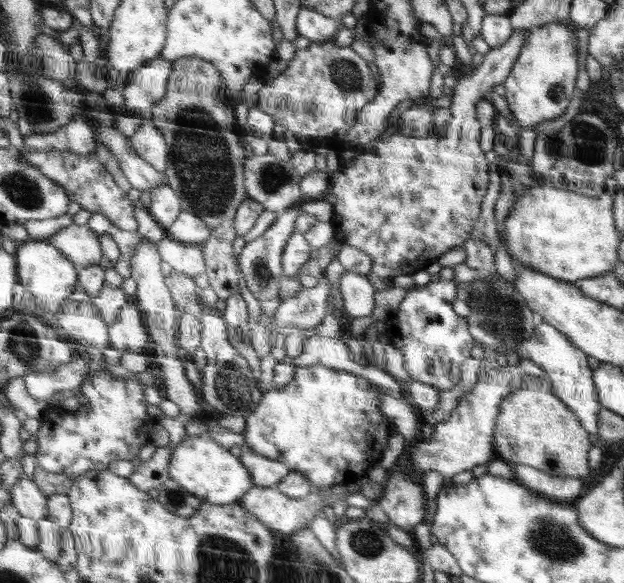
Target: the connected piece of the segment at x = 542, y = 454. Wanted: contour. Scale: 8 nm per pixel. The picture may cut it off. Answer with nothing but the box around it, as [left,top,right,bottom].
[493,388,592,477]

